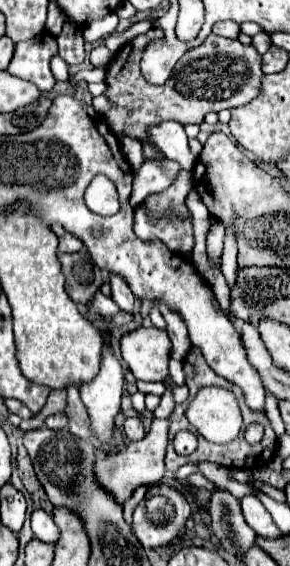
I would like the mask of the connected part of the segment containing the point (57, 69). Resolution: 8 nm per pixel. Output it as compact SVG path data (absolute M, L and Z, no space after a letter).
M56 54L52 58L50 66L52 66L52 74L56 76L56 80L68 80L68 64L60 54Z

